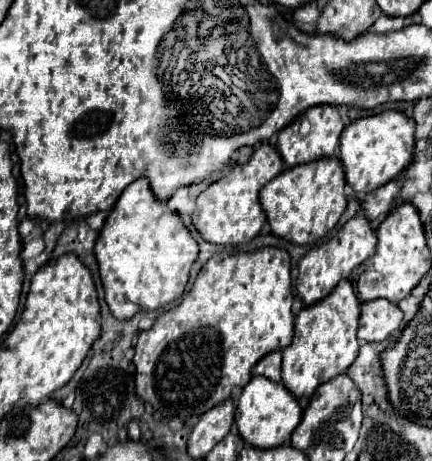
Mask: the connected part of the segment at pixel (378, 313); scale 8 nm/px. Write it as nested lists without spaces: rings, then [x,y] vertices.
[[[386,299],[362,303],[358,339],[366,343],[384,341],[400,327],[400,323],[402,323],[402,311],[398,305]]]

